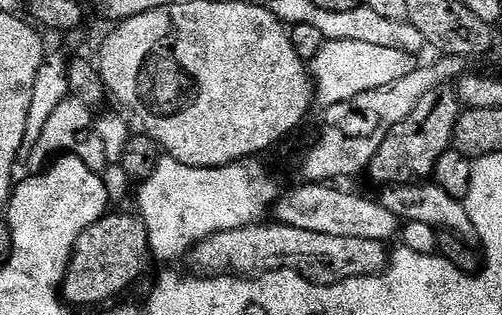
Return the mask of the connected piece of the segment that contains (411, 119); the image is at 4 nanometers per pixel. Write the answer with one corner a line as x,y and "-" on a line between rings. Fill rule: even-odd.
441,87
430,90
423,99
386,135
378,155
368,164
367,176
372,176
380,187
390,185
411,185
432,177
438,159
449,149
454,135
454,123
460,118
462,106
456,90

